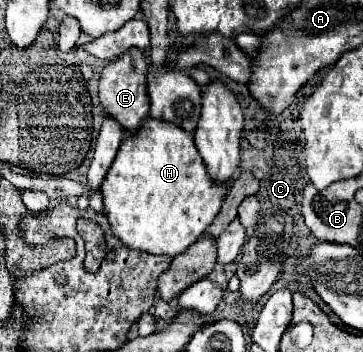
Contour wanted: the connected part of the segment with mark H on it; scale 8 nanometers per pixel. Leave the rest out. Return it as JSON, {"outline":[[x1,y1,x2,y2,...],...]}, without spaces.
{"outline":[[146,118,138,132,126,134,116,160,102,184,102,198,112,234,116,234,126,248,144,250,150,254,166,254,174,258,176,254,190,248,214,222,228,190,230,182,218,184,206,172,204,160,200,160,200,154,194,146,192,134,180,130,180,126,174,126,172,122]]}

